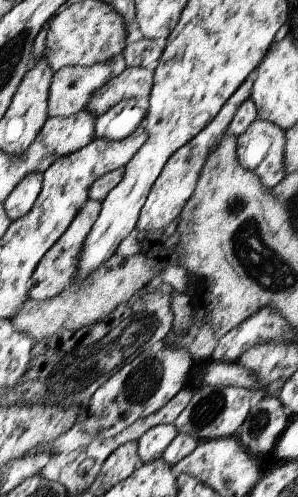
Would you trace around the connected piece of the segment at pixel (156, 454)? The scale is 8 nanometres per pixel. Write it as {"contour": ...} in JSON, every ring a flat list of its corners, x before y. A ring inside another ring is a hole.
{"contour":[[173,424,158,425,145,432,138,440,140,464,148,464,162,458,164,450,176,438,176,427]]}

